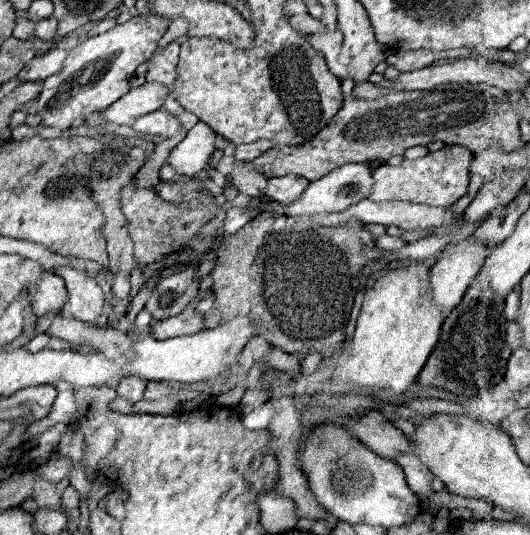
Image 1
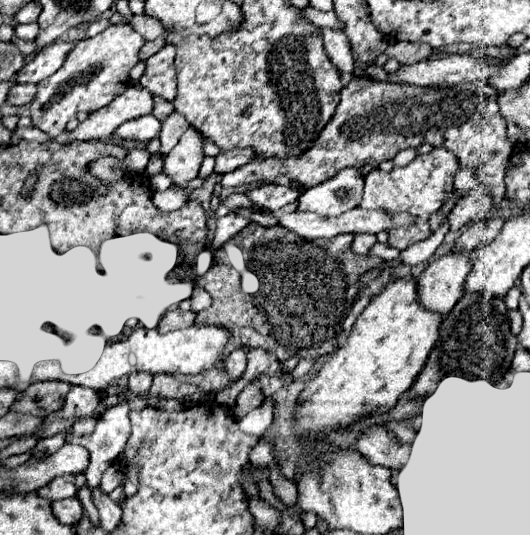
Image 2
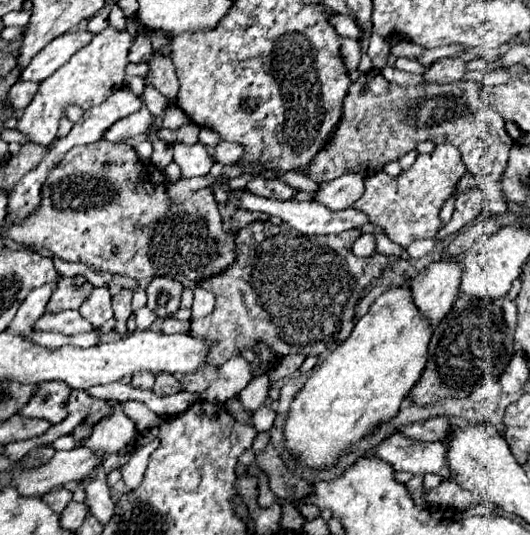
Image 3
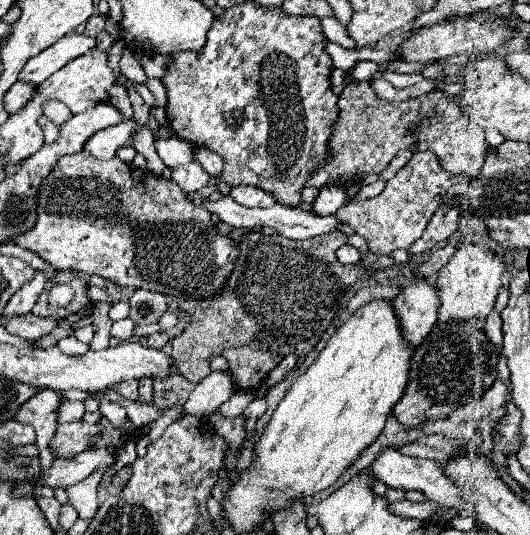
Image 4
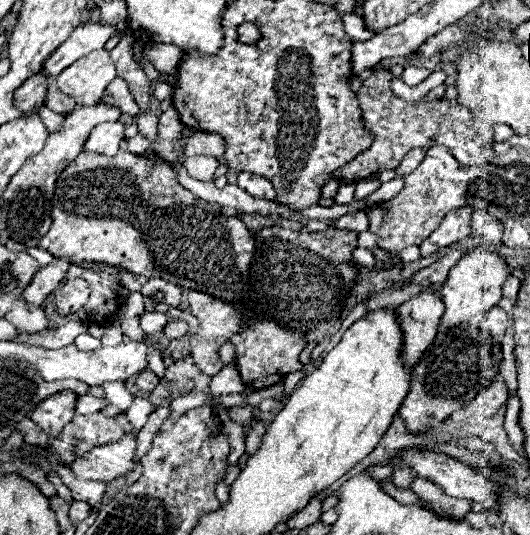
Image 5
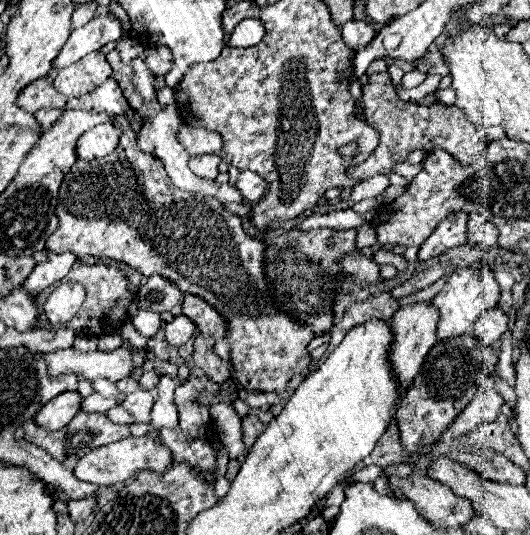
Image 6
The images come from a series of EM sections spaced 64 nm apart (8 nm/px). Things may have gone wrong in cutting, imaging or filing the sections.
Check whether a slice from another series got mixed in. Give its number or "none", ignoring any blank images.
none

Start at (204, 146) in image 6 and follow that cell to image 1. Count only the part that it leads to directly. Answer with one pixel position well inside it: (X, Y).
(252, 152)

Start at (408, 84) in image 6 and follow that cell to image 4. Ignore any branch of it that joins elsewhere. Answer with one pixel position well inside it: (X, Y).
(400, 81)

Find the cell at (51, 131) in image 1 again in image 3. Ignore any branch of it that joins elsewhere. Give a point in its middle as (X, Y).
(10, 136)

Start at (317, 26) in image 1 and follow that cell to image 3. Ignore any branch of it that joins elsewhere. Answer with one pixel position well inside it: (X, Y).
(344, 26)

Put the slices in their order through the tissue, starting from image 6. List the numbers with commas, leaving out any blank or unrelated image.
6, 5, 4, 3, 2, 1

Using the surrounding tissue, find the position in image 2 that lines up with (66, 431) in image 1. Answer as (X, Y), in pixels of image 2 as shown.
(78, 423)

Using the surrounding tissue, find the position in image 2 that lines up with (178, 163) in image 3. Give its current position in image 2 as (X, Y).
(172, 171)

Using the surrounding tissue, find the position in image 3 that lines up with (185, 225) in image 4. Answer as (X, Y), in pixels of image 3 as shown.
(194, 212)

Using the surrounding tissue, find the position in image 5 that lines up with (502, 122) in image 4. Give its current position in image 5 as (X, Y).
(514, 117)

